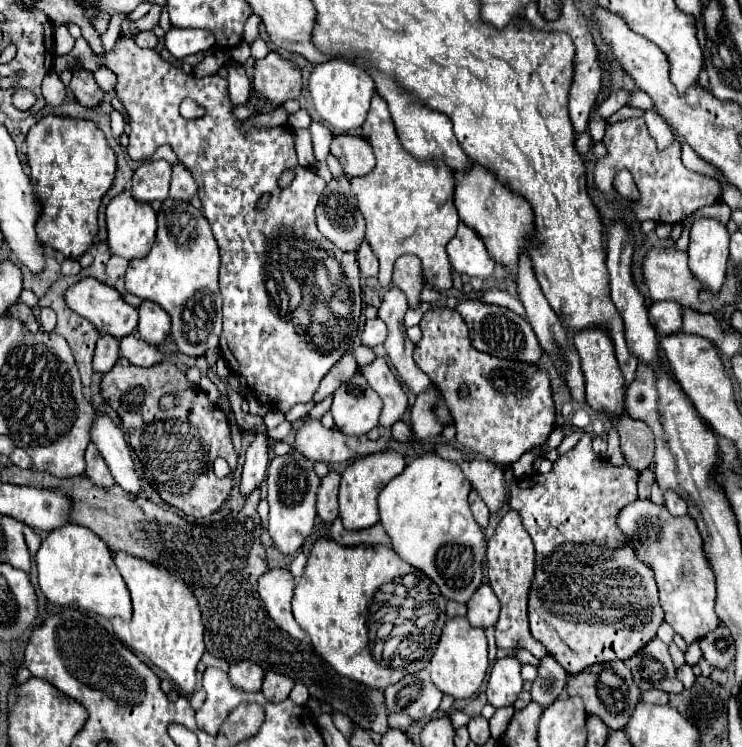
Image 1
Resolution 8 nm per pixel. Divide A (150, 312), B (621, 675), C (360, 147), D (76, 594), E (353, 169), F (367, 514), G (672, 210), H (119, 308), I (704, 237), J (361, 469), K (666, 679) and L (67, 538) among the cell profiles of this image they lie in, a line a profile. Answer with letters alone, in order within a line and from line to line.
A
B
C E
D L
F J
G
H
I
K

